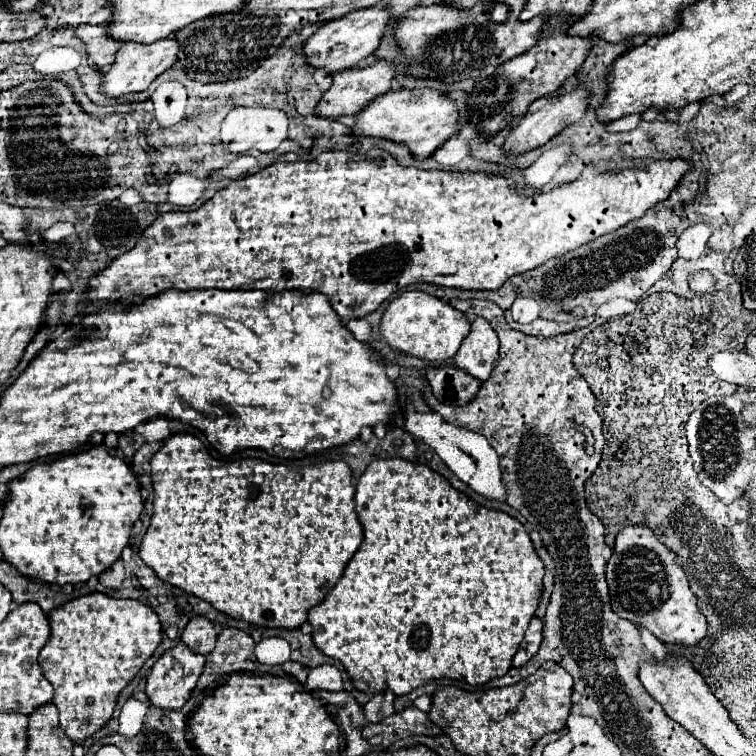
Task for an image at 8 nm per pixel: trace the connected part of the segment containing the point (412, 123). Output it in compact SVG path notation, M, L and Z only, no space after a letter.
M417 88L417 90L397 90L387 92L371 100L357 116L355 126L351 128L353 136L371 136L385 138L397 144L403 144L411 150L413 158L429 158L443 142L457 134L457 108L455 100L449 100L437 90Z

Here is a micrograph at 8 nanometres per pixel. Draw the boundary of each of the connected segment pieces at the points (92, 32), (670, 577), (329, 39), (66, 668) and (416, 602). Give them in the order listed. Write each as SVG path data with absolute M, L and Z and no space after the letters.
M81 24L75 28L75 36L85 44L85 52L89 56L89 64L95 66L97 70L109 68L115 62L115 54L123 42L111 40L107 36L107 26L89 26Z
M627 526L617 534L605 576L611 606L619 618L647 628L663 644L689 648L697 646L705 638L707 622L697 608L697 598L689 588L683 568L675 562L675 554L657 542L649 528Z
M365 8L365 10L355 10L339 20L323 24L303 44L305 64L313 70L325 70L327 74L353 68L357 62L369 58L375 52L383 32L387 30L387 20L389 20L389 12L385 8Z
M101 592L75 598L65 606L53 610L49 614L49 622L51 622L51 640L41 650L39 664L43 676L51 682L55 690L53 704L59 708L59 726L65 730L67 738L79 744L85 738L91 738L111 720L121 690L135 678L135 674L143 668L143 664L153 656L163 638L163 628L157 614L139 600L119 600Z
M389 458L389 460L375 460L369 464L365 474L357 482L355 490L355 504L357 504L357 514L359 522L363 526L365 538L361 548L355 552L351 562L347 564L343 576L335 584L335 588L327 594L323 604L315 606L309 612L309 624L313 626L313 642L319 646L319 650L329 656L339 660L347 674L351 676L353 684L357 690L367 692L367 694L379 694L383 690L391 690L395 696L405 696L411 690L423 686L429 680L439 680L439 678L451 678L451 680L465 680L471 686L481 686L489 682L491 678L499 678L509 672L513 656L523 640L523 634L535 616L535 610L539 606L539 598L543 592L543 562L537 556L529 534L525 532L523 524L503 512L487 510L473 506L473 502L467 500L461 492L457 492L441 474L433 472L429 466L413 464L409 460L401 458Z

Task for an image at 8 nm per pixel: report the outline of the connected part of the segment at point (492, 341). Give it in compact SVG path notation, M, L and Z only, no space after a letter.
M475 318L471 322L471 334L463 340L455 354L455 366L473 374L479 380L487 380L495 368L499 354L499 338L487 320Z

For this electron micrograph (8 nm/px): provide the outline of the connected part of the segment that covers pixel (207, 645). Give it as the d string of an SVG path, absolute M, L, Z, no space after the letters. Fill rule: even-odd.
M193 616L181 636L181 642L195 654L207 656L215 648L217 630L205 616Z

